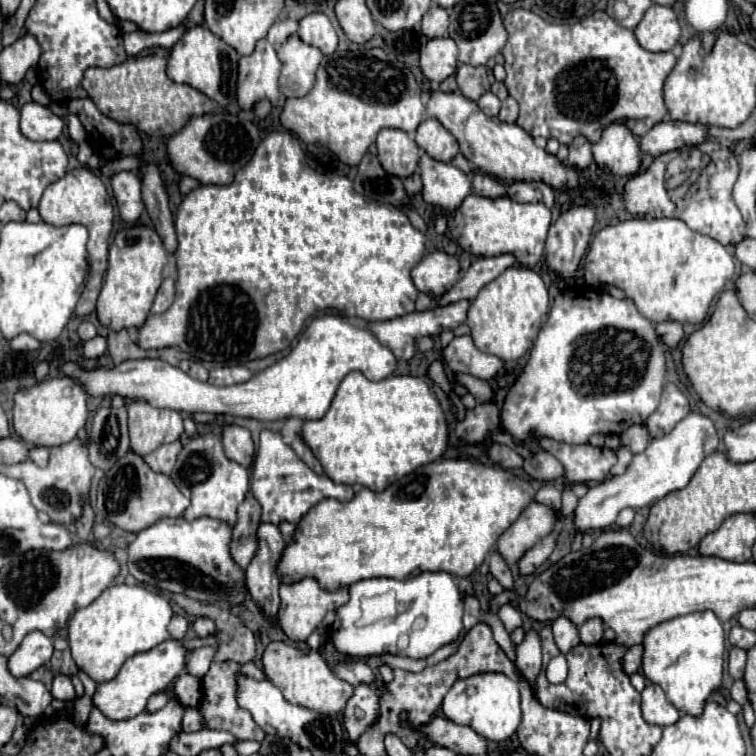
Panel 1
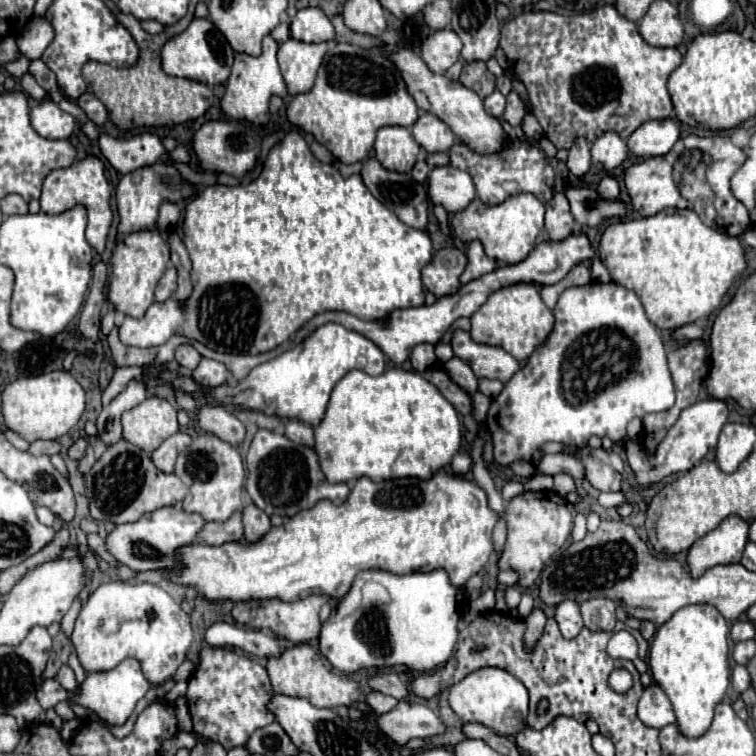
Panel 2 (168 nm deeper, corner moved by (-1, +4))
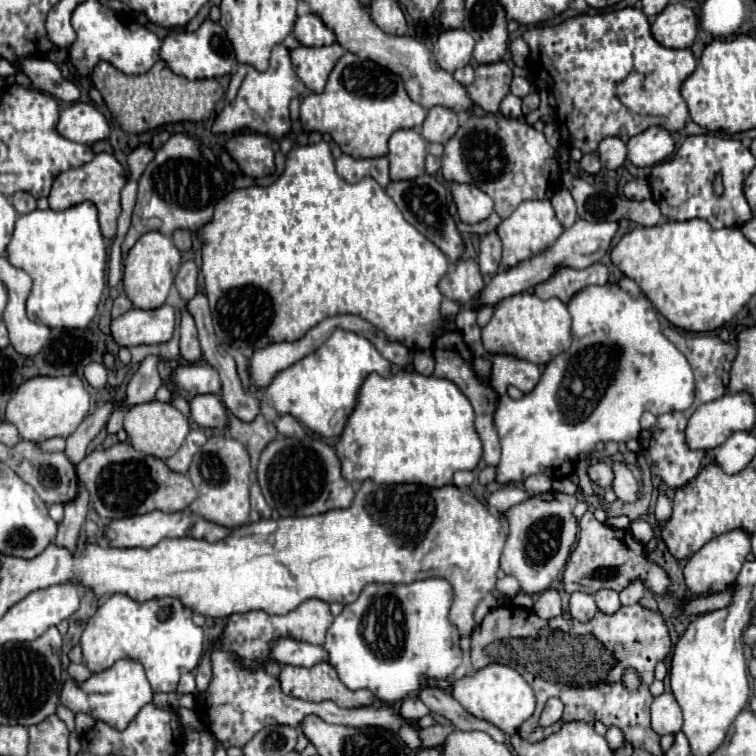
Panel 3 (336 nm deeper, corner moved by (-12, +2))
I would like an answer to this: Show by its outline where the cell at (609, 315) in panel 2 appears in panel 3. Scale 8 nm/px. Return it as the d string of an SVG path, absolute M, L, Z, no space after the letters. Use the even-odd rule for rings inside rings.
M604 284L584 288L568 302L572 316L572 344L566 352L546 364L538 384L520 400L502 396L494 426L502 444L502 458L496 480L520 482L532 474L546 474L550 478L568 476L582 452L594 450L598 442L628 442L640 434L640 416L652 412L654 416L686 410L694 402L694 376L684 354L662 334L658 314L646 296L632 298L618 284Z

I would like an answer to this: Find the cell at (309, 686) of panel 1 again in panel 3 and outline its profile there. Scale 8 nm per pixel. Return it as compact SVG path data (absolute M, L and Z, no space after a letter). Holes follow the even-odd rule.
M318 662L312 668L284 666L280 672L280 684L284 694L308 702L332 700L342 708L370 706L374 702L374 694L370 690L346 688L328 662Z

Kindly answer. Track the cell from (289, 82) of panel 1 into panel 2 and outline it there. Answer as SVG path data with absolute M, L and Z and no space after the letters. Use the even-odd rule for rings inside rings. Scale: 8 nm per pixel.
M289 38L287 42L279 44L279 54L277 54L279 68L291 96L311 90L325 52L327 52L325 42L307 44Z

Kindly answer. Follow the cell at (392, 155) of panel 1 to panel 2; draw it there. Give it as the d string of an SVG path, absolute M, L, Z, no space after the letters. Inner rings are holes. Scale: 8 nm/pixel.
M385 126L377 132L375 158L387 170L409 172L417 160L419 146L413 140L411 132L403 126Z

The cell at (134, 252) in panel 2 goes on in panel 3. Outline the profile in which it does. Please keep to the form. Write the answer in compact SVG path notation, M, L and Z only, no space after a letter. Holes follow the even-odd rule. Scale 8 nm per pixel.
M148 232L144 234L128 252L128 256L124 258L124 290L128 300L140 308L140 310L154 310L160 308L166 302L166 296L172 288L174 276L178 272L180 266L180 252L174 246L170 236L164 236L160 232Z

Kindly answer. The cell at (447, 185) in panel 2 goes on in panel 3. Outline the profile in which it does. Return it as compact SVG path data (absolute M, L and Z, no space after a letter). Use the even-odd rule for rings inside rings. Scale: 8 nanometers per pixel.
M454 184L452 186L452 198L456 202L460 220L466 224L482 222L494 210L492 198L472 184Z

